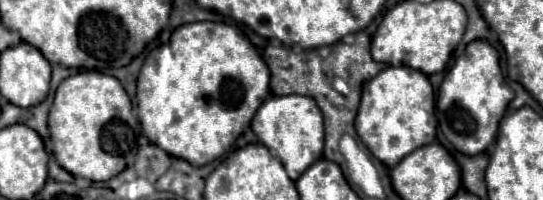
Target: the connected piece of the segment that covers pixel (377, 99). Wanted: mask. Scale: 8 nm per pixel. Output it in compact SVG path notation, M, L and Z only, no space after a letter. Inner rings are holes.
M408 66L384 68L364 84L354 126L364 146L388 168L396 166L412 150L432 144L438 122L434 112L434 90L426 74Z

